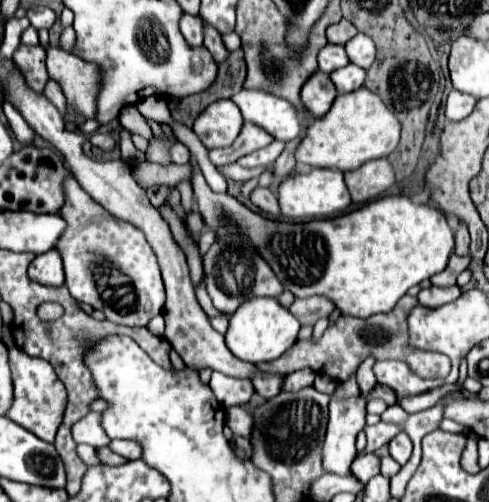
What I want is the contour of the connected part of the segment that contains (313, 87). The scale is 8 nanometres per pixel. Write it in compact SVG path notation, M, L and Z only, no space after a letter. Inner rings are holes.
M317 70L301 88L301 100L305 108L309 108L317 118L325 116L337 98L337 90L329 78L329 74Z

